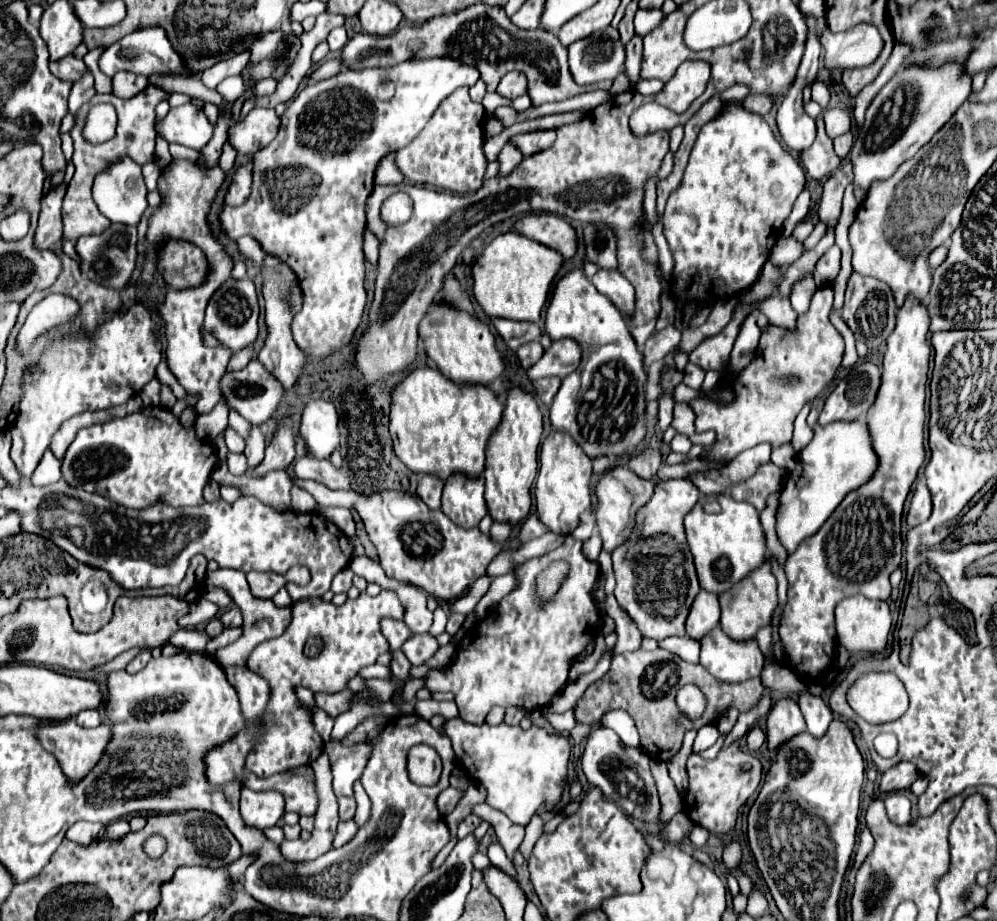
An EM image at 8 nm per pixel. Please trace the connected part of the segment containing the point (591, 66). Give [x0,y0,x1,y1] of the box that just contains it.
[568,26,626,84]

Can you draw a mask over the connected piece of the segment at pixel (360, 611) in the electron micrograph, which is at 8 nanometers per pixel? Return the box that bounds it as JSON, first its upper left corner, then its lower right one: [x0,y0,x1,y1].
[246,590,406,778]

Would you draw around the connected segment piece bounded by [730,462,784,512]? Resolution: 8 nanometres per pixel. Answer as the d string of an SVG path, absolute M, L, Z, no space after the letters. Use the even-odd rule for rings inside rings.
M770 462L758 470L758 476L752 476L750 480L746 480L746 484L736 484L730 490L730 496L734 500L748 502L758 512L762 512L766 508L768 496L778 492L782 488L782 484L784 484L784 472Z

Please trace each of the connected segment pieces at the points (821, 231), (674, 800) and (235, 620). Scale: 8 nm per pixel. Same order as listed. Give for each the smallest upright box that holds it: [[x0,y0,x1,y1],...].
[[804,222,826,252],[650,760,684,824],[220,606,242,628]]

